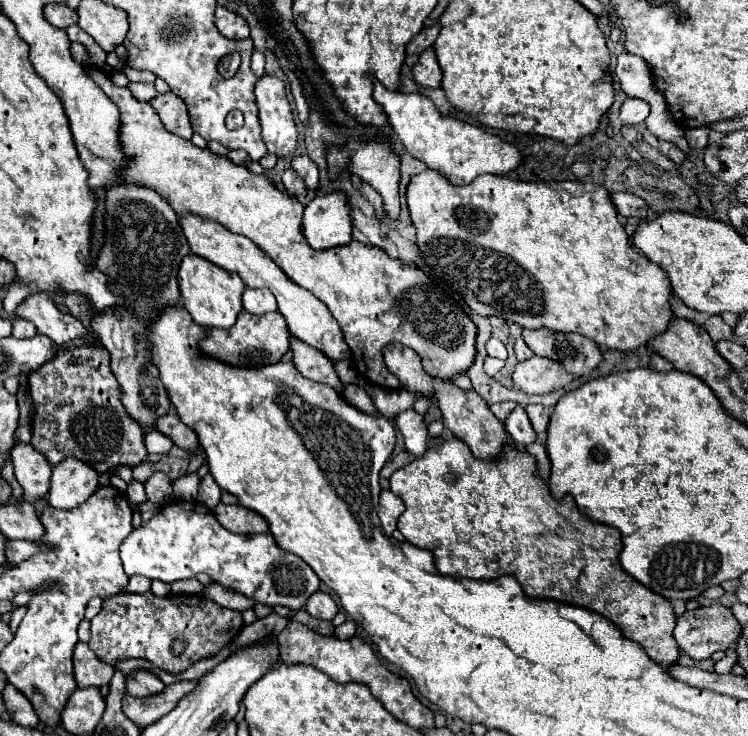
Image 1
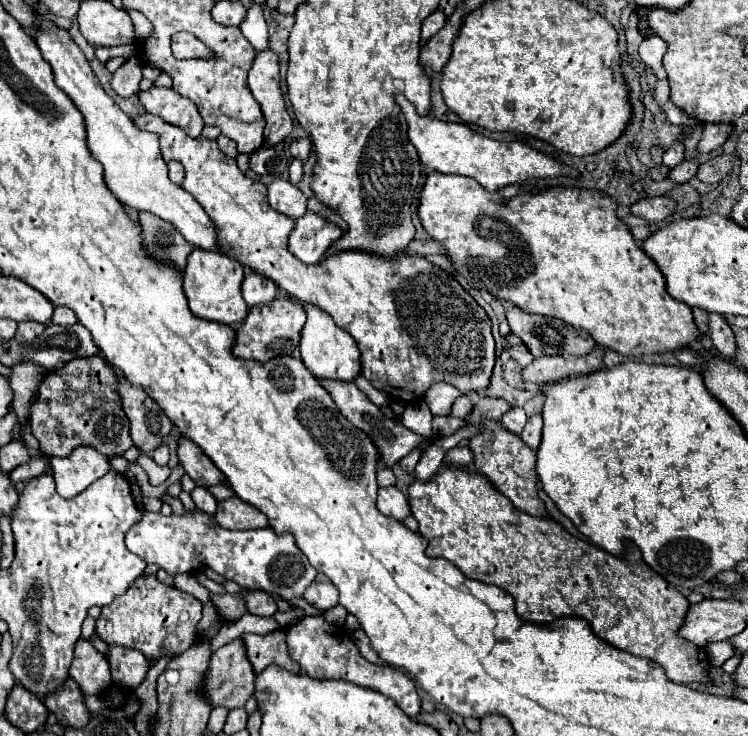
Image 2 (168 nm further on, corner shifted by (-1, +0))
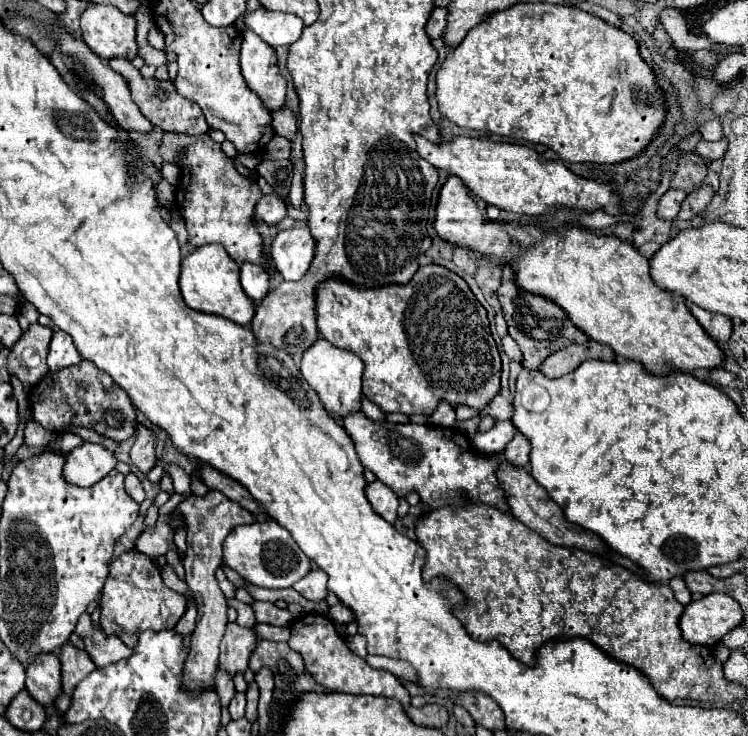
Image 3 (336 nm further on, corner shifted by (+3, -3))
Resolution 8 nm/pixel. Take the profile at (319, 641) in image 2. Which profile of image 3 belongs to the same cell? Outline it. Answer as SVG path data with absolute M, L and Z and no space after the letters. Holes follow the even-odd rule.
M314 613L302 615L300 619L292 623L290 631L292 631L292 637L288 645L302 655L310 675L328 691L340 691L340 693L352 693L352 695L384 695L384 697L392 697L400 701L404 707L410 705L410 695L404 689L404 685L392 673L384 669L374 669L362 657L352 653L344 637L336 633L336 627L328 617L314 615Z

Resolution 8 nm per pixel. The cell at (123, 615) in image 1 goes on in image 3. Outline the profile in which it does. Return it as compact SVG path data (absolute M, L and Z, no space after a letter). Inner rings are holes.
M126 551L110 563L110 571L100 597L102 617L100 627L106 635L118 635L128 647L136 645L138 633L146 629L172 629L174 623L186 611L186 597L168 589L152 565L152 561L140 551Z

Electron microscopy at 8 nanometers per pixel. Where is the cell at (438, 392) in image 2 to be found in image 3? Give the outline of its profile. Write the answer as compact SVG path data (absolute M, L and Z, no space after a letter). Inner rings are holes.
M440 403L440 407L432 413L430 421L432 421L434 425L440 425L440 427L454 427L454 425L456 425L454 409L448 407L448 403Z

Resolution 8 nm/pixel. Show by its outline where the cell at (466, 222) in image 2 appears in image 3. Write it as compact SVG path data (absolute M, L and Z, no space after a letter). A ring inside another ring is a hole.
M448 177L444 187L440 189L438 205L436 205L436 221L434 229L438 235L450 243L460 247L474 249L482 255L498 255L510 257L508 267L516 275L516 283L524 291L540 293L564 307L568 317L576 327L584 329L588 337L608 345L614 349L616 355L626 357L630 361L642 363L646 371L652 375L668 375L672 371L694 371L694 369L718 369L722 365L724 353L716 339L708 337L700 323L694 319L690 309L686 307L684 297L678 293L668 293L660 289L650 277L650 261L638 253L630 243L616 239L616 237L598 237L586 229L566 225L552 229L552 233L542 233L542 227L530 225L510 225L510 223L494 223L486 219L486 203L472 195L468 187L464 187L462 179Z

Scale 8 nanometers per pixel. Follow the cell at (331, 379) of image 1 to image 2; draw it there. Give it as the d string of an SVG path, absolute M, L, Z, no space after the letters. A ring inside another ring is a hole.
M318 378L318 380L320 380L320 384L326 388L326 392L330 392L330 396L332 396L336 408L338 408L356 428L368 432L368 436L372 436L372 440L376 440L376 446L380 448L380 456L382 456L380 462L382 462L382 464L392 466L394 462L398 462L400 458L404 458L406 454L410 454L416 446L422 446L422 444L426 446L426 440L424 440L422 436L418 436L418 434L414 434L412 430L408 430L406 426L396 424L396 422L392 422L390 418L386 418L386 416L380 412L380 408L374 406L374 404L368 400L368 396L356 388L354 382L326 380L326 378Z

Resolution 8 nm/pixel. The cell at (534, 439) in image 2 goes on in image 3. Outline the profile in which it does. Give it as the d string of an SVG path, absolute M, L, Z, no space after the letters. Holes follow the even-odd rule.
M516 433L514 439L508 443L508 447L504 449L504 459L514 465L514 467L526 467L528 459L530 459L530 445L524 439L524 435Z

